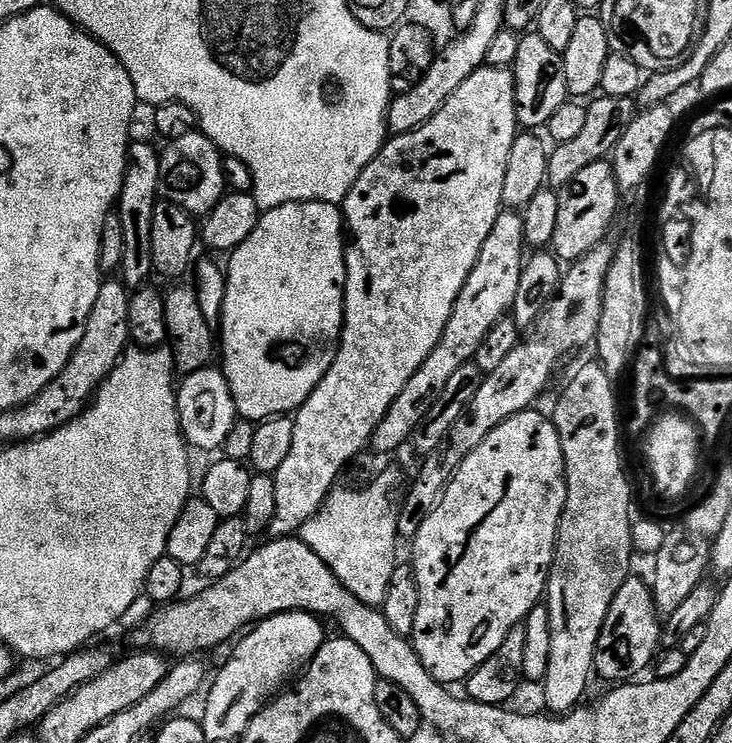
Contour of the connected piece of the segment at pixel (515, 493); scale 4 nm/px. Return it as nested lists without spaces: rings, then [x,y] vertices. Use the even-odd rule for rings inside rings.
[[[529,410],[514,414],[506,418],[502,426],[486,434],[486,442],[482,442],[482,446],[478,446],[478,450],[471,452],[466,462],[462,462],[462,466],[458,466],[438,506],[428,515],[426,522],[422,522],[422,530],[418,530],[418,534],[410,541],[410,548],[412,548],[410,563],[416,575],[420,595],[418,618],[414,621],[414,630],[410,637],[412,648],[418,654],[418,658],[422,658],[424,669],[437,682],[445,686],[453,686],[452,684],[458,683],[459,680],[460,683],[467,681],[468,675],[478,670],[478,666],[482,666],[482,662],[486,662],[486,658],[490,658],[490,654],[494,654],[494,650],[498,650],[498,646],[506,642],[506,634],[510,634],[510,630],[514,630],[517,626],[523,625],[528,619],[530,610],[541,603],[548,587],[548,571],[552,568],[552,559],[556,553],[556,535],[564,513],[568,487],[564,481],[564,455],[558,438],[558,430],[545,413],[543,416],[542,413],[536,411]]]

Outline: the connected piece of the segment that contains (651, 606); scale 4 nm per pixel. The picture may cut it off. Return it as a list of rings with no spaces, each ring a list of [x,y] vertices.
[[[629,575],[626,582],[622,582],[622,590],[614,594],[614,602],[610,602],[610,610],[606,614],[606,622],[600,631],[598,646],[596,647],[596,662],[594,672],[597,677],[604,680],[616,680],[612,682],[628,682],[639,672],[644,672],[653,667],[658,653],[662,648],[662,617],[656,611],[656,599],[652,596],[650,584],[640,578],[639,575]]]

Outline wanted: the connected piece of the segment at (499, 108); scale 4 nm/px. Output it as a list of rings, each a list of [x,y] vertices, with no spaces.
[[[487,66],[480,68],[426,122],[421,128],[415,128],[413,132],[407,132],[401,136],[392,136],[381,148],[380,153],[374,157],[362,170],[358,182],[350,190],[350,194],[344,200],[342,205],[342,215],[346,221],[347,231],[350,233],[350,243],[346,248],[344,265],[346,266],[346,286],[344,287],[344,329],[340,335],[340,346],[337,351],[334,362],[330,370],[322,378],[322,382],[306,398],[306,402],[301,408],[296,409],[294,413],[294,442],[290,445],[290,454],[282,466],[274,474],[276,477],[276,489],[274,498],[276,499],[276,509],[274,518],[268,523],[266,532],[272,538],[292,538],[299,533],[300,527],[307,520],[314,518],[317,510],[324,505],[324,500],[331,494],[332,489],[337,487],[340,471],[359,454],[363,448],[369,447],[372,435],[376,433],[376,428],[384,421],[385,414],[390,410],[390,406],[402,394],[404,387],[414,378],[414,374],[430,358],[430,354],[438,346],[438,342],[444,337],[446,322],[450,322],[452,311],[456,305],[458,294],[470,274],[474,270],[474,262],[478,262],[478,254],[482,254],[482,242],[490,235],[490,230],[494,227],[494,222],[502,210],[504,199],[502,198],[502,182],[506,182],[506,162],[510,154],[510,146],[514,146],[518,135],[518,125],[516,123],[516,83],[512,77],[511,71],[507,68],[489,68]]]

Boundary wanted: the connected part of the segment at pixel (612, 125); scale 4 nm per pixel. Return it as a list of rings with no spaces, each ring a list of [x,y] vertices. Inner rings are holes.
[[[600,94],[591,103],[586,107],[584,129],[571,142],[562,142],[551,149],[548,158],[548,184],[553,189],[565,188],[570,182],[570,178],[577,176],[581,170],[586,170],[586,166],[603,160],[609,154],[615,152],[622,134],[626,134],[630,122],[638,114],[637,101],[631,96],[614,98]]]

